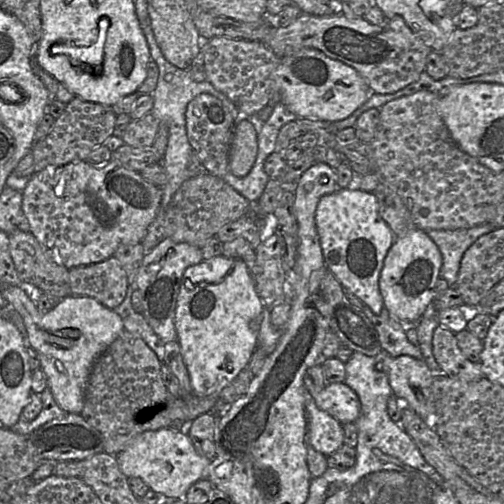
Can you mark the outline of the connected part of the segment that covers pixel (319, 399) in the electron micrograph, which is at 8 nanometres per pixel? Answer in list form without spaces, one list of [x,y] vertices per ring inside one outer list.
[[[344,382],[327,384],[313,399],[319,409],[341,424],[355,423],[361,412],[357,394]]]

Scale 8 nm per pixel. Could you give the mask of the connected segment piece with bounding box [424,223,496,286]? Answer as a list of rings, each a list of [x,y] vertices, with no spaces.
[[[486,223],[467,229],[424,230],[437,245],[442,255],[440,276],[454,286],[457,280],[460,262],[464,252],[482,235],[496,229]]]

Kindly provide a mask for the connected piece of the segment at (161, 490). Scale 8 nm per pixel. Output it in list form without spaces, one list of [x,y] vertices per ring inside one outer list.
[[[168,428],[145,431],[139,434],[116,455],[116,460],[120,470],[126,477],[141,478],[159,496],[172,499],[179,499],[185,496],[192,484],[203,479],[205,477],[205,469],[211,462],[210,459],[196,452],[187,431],[171,430]]]

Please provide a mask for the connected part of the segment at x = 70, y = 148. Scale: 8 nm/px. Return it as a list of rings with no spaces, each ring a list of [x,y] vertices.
[[[74,97],[63,113],[55,119],[50,132],[34,143],[34,172],[40,172],[47,167],[59,167],[78,161],[85,161],[88,154],[97,146],[104,145],[107,138],[113,135],[116,114],[112,106],[103,105]]]

